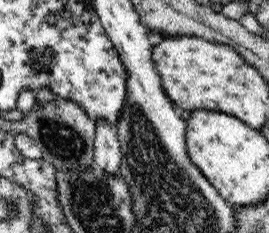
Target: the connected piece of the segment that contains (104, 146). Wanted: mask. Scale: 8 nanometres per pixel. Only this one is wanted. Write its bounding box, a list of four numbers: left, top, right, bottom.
[94,119,120,173]

